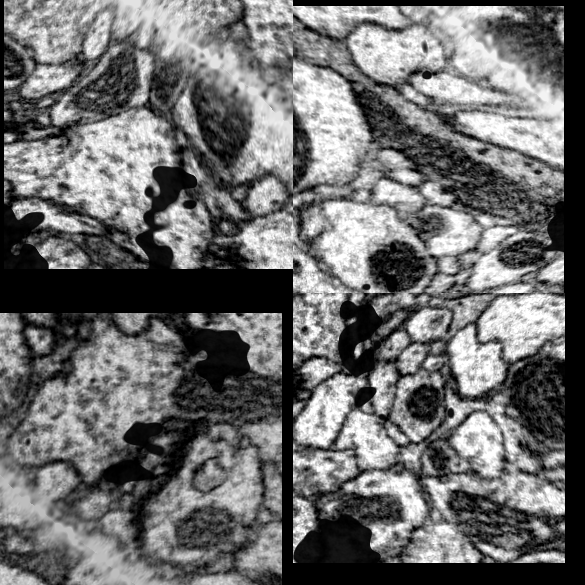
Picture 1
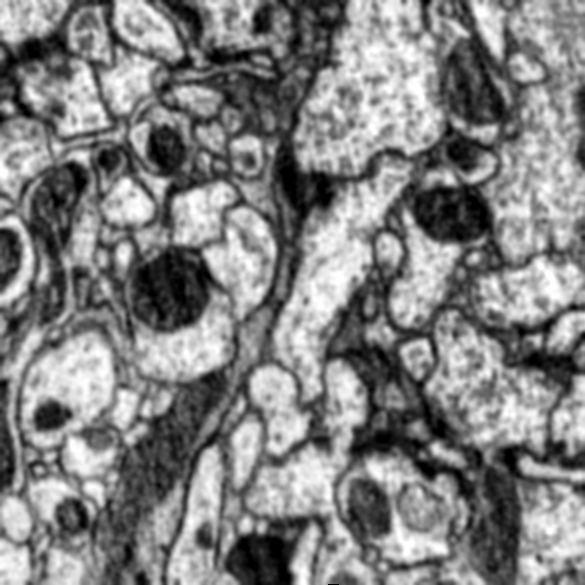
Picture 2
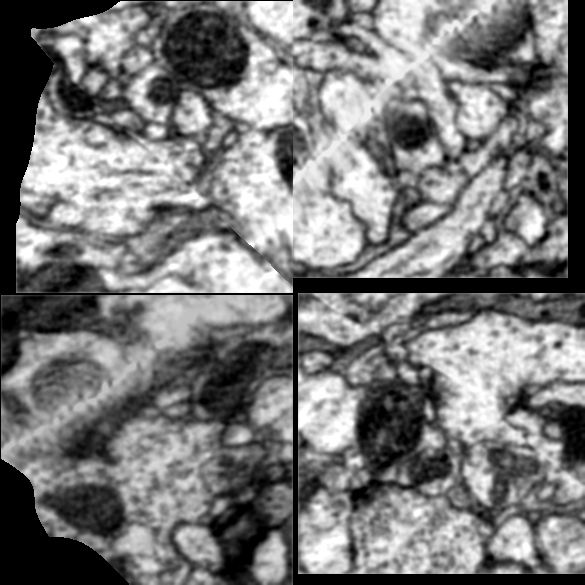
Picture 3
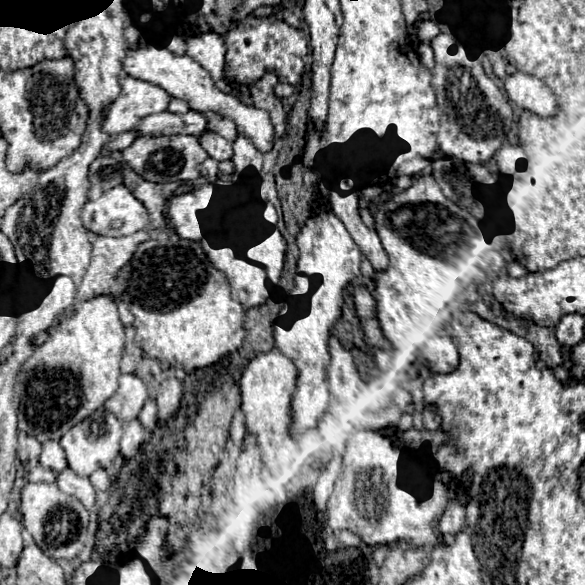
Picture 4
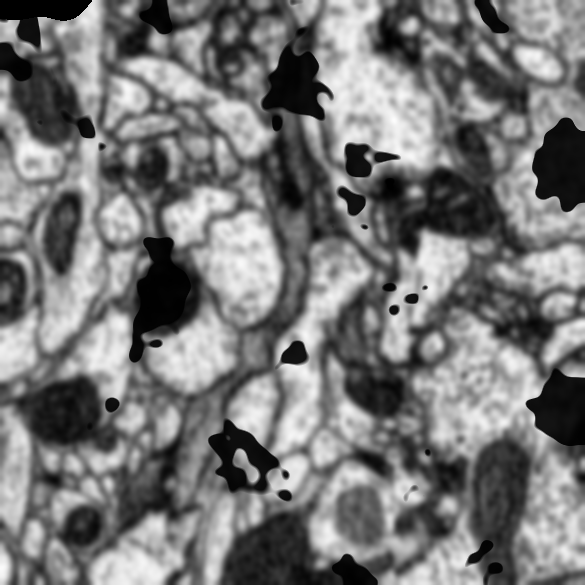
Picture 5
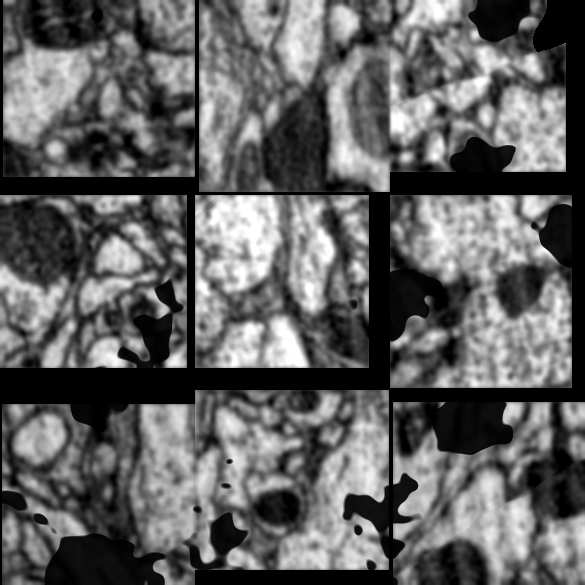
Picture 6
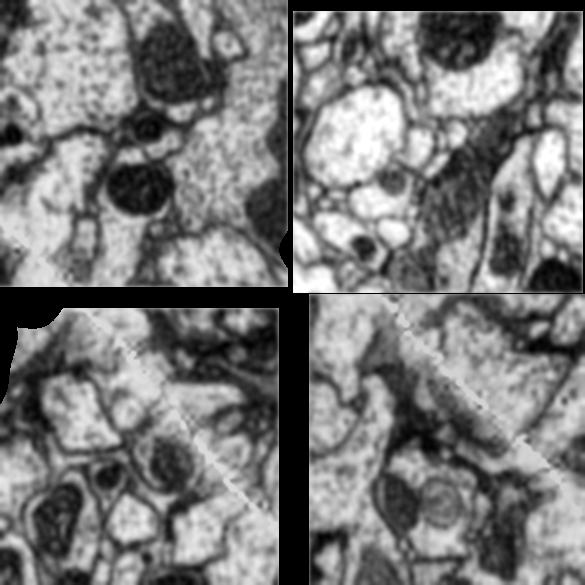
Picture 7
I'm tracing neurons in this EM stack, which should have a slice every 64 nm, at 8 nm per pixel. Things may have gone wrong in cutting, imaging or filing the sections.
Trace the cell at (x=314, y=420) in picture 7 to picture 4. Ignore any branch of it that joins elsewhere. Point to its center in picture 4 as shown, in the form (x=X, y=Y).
(x=267, y=387)

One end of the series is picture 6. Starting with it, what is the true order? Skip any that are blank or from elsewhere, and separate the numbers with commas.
6, 3, 5, 4, 1, 2, 7

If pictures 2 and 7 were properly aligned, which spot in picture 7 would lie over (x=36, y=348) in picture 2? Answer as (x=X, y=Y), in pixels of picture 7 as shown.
(x=334, y=85)

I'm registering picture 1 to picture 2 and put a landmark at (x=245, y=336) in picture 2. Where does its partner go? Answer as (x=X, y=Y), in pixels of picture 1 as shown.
(x=313, y=54)

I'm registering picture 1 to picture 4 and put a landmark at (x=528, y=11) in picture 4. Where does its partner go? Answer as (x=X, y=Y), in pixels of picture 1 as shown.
(x=31, y=43)

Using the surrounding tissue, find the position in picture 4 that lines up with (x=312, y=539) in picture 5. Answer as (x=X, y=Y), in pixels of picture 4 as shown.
(x=330, y=513)

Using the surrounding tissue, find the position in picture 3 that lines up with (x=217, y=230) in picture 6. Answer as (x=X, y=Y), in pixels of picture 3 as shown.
(x=313, y=203)

